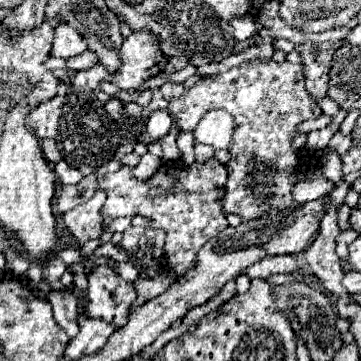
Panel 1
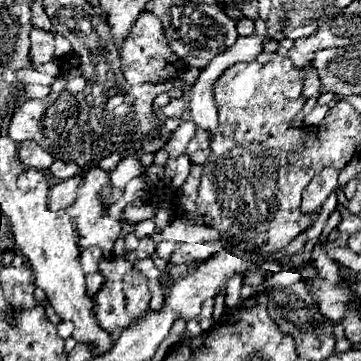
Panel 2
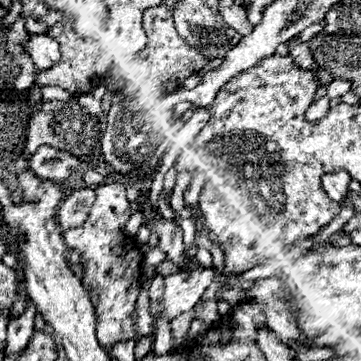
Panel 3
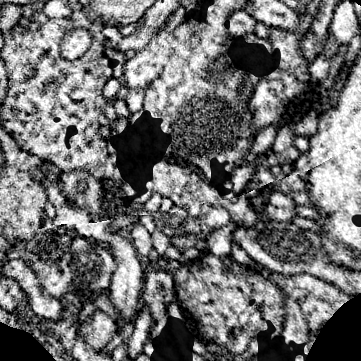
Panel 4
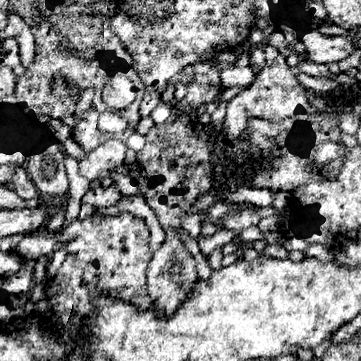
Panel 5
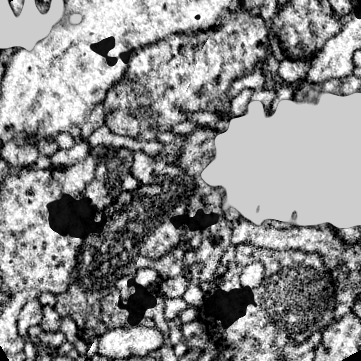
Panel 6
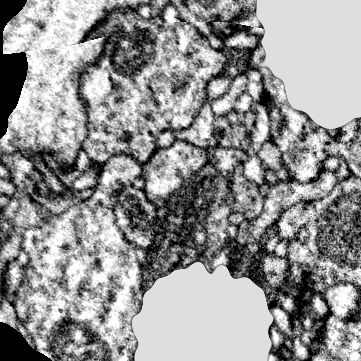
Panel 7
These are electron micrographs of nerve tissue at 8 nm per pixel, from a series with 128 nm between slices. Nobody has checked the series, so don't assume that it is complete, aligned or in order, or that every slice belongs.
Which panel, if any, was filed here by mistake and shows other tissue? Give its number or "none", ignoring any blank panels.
none

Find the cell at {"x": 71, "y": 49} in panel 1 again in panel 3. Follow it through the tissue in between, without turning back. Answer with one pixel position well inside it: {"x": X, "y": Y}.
{"x": 45, "y": 52}

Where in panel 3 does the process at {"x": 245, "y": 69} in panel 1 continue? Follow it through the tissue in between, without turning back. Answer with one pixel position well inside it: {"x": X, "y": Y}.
{"x": 254, "y": 173}

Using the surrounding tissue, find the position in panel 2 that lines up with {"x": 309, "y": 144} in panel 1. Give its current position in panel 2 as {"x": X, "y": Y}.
{"x": 294, "y": 139}

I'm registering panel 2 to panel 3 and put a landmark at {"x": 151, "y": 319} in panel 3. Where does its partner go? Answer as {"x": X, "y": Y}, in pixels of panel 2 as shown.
{"x": 166, "y": 315}

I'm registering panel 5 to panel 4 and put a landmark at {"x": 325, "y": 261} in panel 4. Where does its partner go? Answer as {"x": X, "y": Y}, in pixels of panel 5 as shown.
{"x": 195, "y": 316}

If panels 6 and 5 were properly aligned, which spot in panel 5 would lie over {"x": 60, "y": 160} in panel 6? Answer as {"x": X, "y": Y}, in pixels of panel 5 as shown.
{"x": 268, "y": 247}

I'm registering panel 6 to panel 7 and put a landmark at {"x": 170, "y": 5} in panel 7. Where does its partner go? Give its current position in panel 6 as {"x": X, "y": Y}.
{"x": 275, "y": 19}

